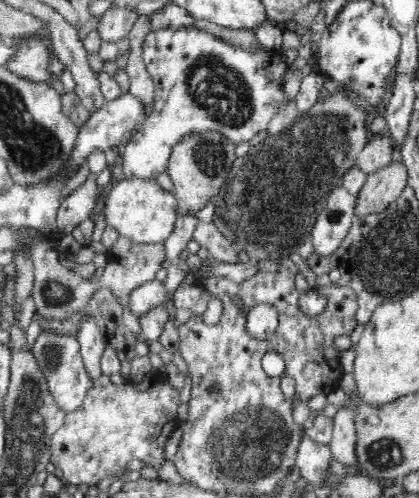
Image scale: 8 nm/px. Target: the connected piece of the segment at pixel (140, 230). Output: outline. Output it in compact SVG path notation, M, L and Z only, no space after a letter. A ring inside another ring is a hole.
M125 178L123 181L114 181L105 190L100 200L98 212L103 213L103 221L105 221L107 229L113 229L124 241L129 240L134 244L155 244L166 241L167 237L173 232L176 217L178 216L176 213L177 203L176 197L165 191L156 180L142 178L129 180Z

